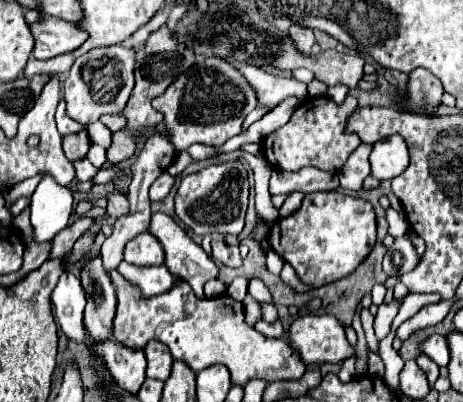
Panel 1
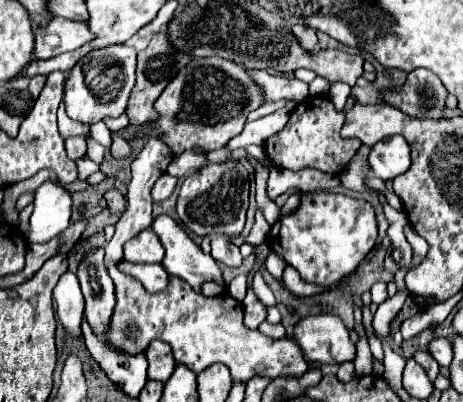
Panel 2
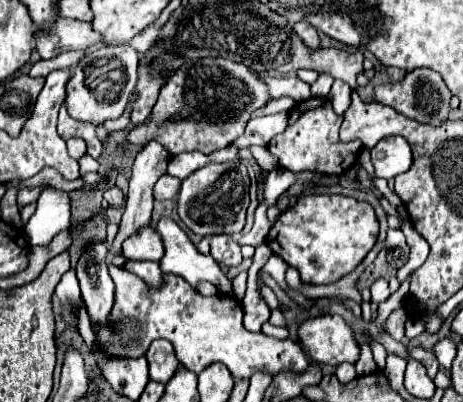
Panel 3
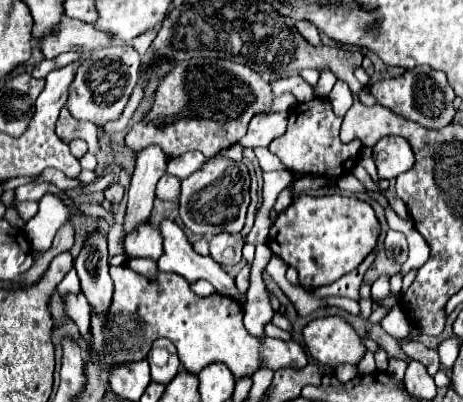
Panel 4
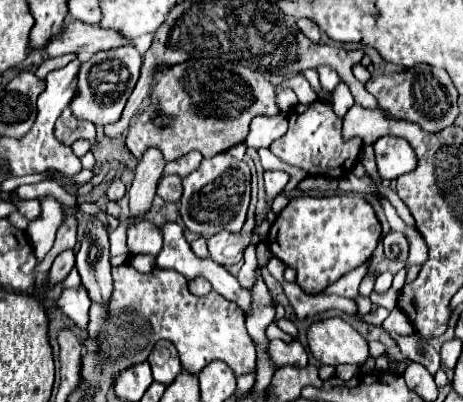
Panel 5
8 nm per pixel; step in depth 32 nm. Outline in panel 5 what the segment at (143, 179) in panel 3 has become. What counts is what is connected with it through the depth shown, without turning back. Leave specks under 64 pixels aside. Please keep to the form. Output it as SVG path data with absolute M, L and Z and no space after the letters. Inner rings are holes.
M156 148L146 150L142 160L138 162L136 178L130 188L130 210L132 210L132 216L128 220L130 224L144 218L144 212L150 208L152 198L156 194L158 178L162 176L162 170L164 170L164 164L166 162Z

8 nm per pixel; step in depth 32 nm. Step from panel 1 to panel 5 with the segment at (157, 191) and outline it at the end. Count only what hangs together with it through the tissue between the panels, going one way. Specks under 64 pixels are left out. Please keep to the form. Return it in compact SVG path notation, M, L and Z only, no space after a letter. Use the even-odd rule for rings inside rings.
M166 176L158 184L158 194L168 202L178 202L182 196L182 178L180 176Z

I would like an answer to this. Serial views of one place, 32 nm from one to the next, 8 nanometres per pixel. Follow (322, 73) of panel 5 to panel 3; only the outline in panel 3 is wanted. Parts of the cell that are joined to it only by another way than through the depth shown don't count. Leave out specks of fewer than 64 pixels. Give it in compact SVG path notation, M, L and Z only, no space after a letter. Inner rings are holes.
M320 74L320 78L312 84L312 94L314 94L314 96L320 96L320 98L326 98L328 92L330 92L330 88L332 88L332 82L334 82L332 76Z

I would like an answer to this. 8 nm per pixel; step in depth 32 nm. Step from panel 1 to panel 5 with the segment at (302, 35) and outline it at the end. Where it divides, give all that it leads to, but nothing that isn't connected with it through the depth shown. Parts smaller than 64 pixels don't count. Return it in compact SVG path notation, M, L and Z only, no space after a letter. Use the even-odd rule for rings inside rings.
M300 18L298 20L298 28L304 32L306 38L310 38L312 42L320 42L320 28L314 20L308 20L308 18Z

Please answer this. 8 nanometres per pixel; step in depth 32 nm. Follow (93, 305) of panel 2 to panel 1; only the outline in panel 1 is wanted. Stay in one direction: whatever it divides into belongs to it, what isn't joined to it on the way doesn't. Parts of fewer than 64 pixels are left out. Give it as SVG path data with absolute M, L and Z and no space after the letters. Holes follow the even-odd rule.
M100 254L86 260L80 270L80 282L86 292L84 324L96 342L108 340L116 314L116 292L108 272L104 272Z

